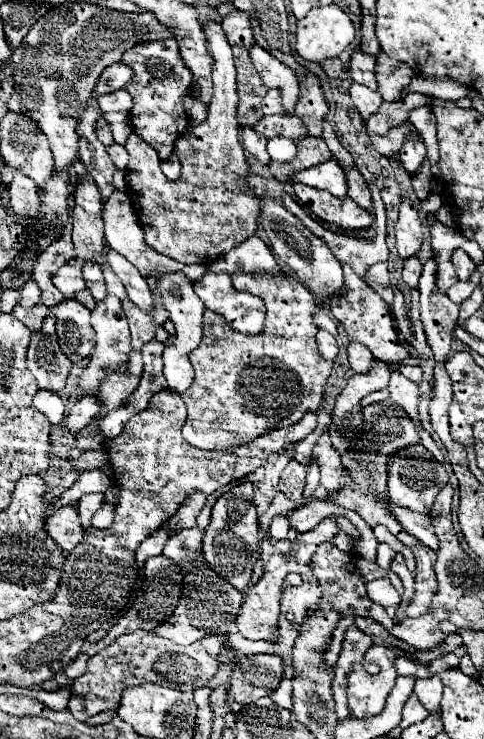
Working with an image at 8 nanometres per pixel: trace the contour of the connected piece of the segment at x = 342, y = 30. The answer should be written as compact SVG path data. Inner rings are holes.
M335 3L315 7L307 17L297 21L297 53L307 61L321 63L327 57L337 57L355 39L351 17Z

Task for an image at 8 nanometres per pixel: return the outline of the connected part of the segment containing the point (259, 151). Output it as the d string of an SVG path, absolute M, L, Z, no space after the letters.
M241 127L241 143L243 147L261 163L269 165L271 163L271 157L269 153L265 151L265 145L267 145L267 139L265 137L259 137L251 127Z

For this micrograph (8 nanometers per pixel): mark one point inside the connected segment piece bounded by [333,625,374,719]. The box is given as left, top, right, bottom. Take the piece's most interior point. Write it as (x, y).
(356, 642)

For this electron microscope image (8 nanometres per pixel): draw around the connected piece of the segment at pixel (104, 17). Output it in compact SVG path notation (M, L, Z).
M83 3L57 5L31 27L23 43L11 55L17 85L7 107L13 113L33 119L47 135L55 155L53 173L71 167L79 159L79 115L87 109L103 67L119 61L123 51L137 43L165 41L169 37L175 37L175 31L161 25L149 11L119 13Z

